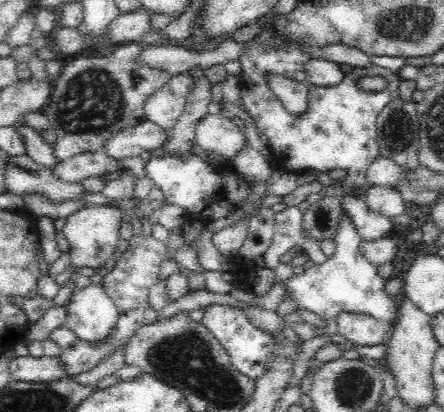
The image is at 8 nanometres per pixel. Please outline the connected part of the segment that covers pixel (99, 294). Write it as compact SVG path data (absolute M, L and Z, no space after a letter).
M92 283L75 290L65 302L65 309L65 324L78 340L88 340L92 344L107 338L119 316L102 285Z

